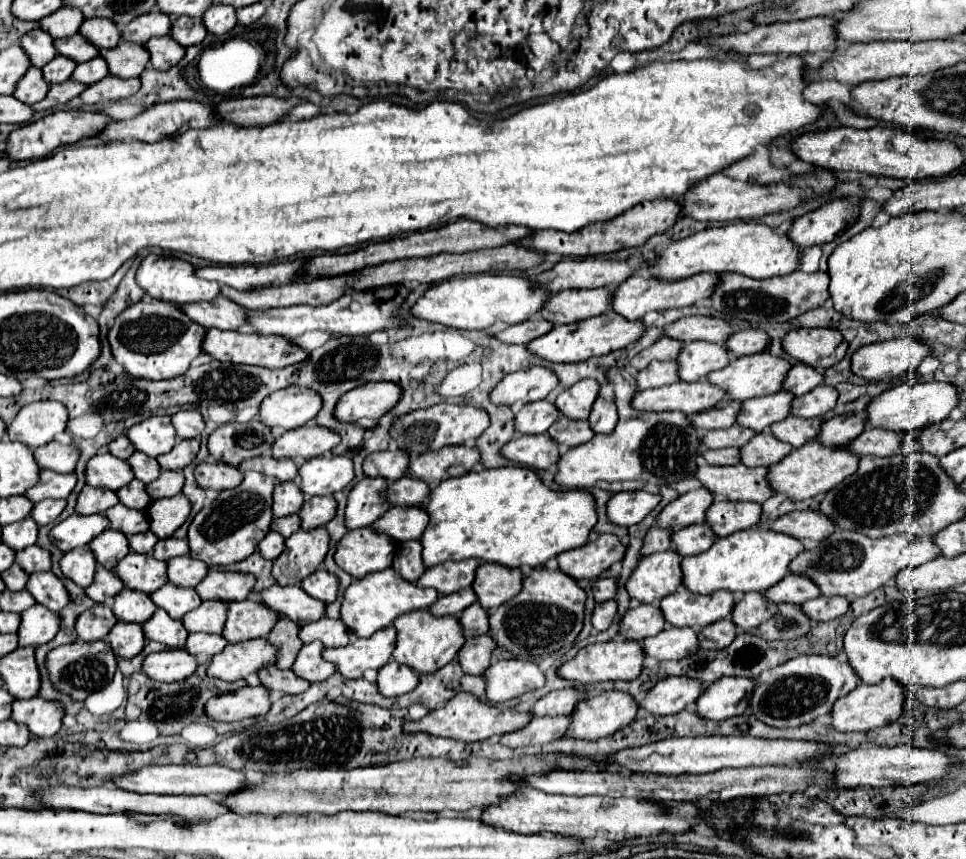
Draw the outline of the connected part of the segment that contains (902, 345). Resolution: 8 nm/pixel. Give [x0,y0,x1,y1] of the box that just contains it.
[851,338,931,380]

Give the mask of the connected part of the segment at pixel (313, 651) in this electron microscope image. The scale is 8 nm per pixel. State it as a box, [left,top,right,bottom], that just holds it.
[291,642,335,684]

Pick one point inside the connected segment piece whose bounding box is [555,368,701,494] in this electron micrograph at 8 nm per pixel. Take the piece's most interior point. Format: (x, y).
(652, 449)

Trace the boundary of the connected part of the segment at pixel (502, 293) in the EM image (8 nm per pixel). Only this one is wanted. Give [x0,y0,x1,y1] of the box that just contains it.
[411,274,547,330]

